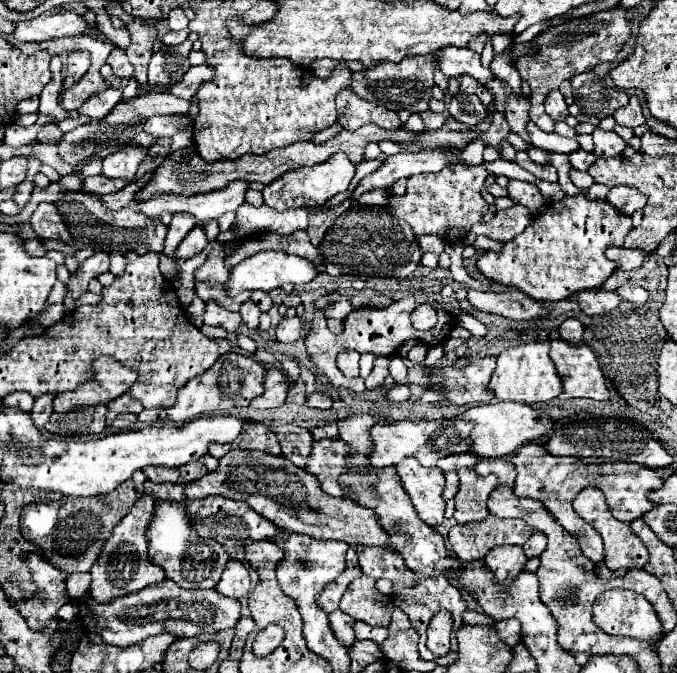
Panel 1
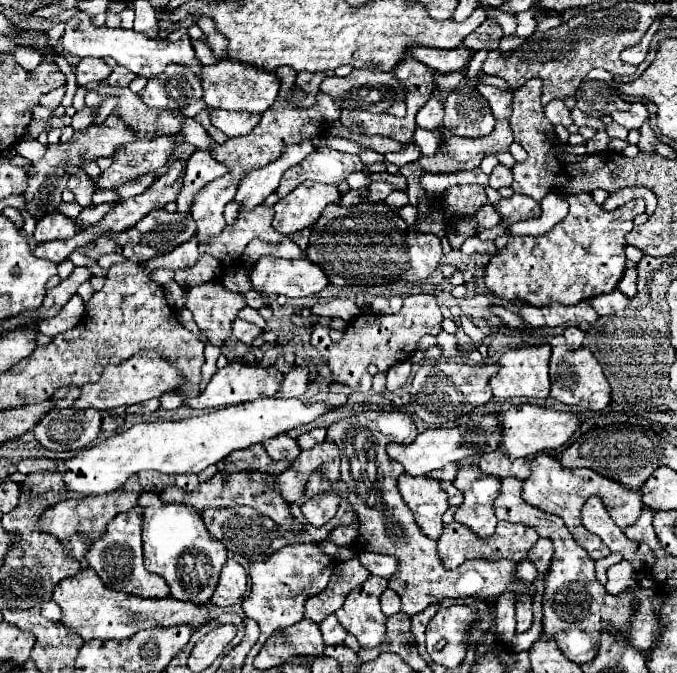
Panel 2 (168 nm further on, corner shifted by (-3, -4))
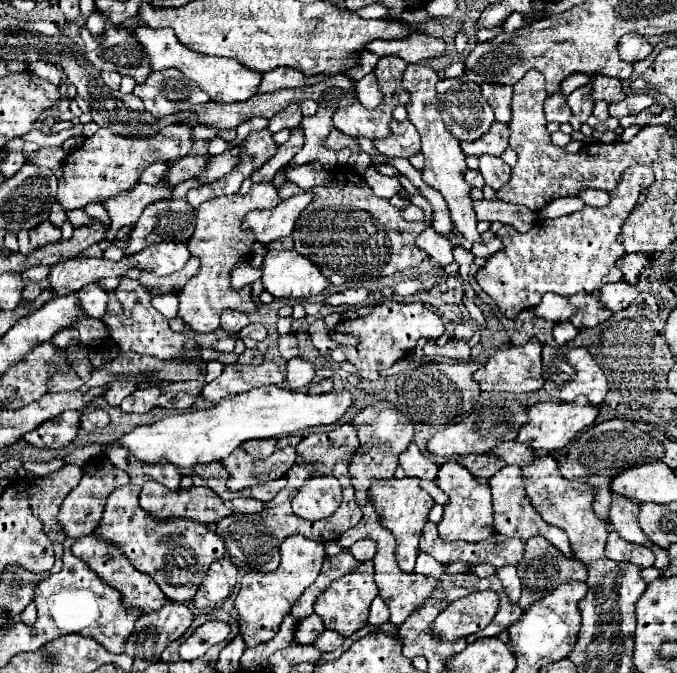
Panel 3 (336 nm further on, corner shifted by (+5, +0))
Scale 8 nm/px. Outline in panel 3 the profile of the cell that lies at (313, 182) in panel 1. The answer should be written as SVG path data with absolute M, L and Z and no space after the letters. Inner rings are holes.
M311 189L303 191L299 195L279 201L279 205L269 211L263 211L263 213L251 211L245 217L243 227L251 229L255 233L255 239L261 243L271 243L275 239L287 237L291 235L297 217L311 201L313 201L313 191Z

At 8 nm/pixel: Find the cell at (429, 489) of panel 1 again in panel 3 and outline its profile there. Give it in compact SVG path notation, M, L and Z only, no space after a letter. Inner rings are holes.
M417 477L385 479L385 481L375 483L369 489L371 501L373 501L377 513L381 515L383 525L397 539L397 563L399 563L401 571L405 571L405 573L411 573L413 567L415 567L415 557L417 557L417 551L419 551L419 535L423 531L423 525L427 523L429 511L435 505L435 501L431 499L431 495L425 493L419 483L421 483L421 479L417 479Z

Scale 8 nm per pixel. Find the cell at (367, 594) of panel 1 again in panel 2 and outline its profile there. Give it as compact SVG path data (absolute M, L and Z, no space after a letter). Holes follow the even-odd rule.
M371 575L363 585L355 587L343 607L335 611L343 629L357 637L363 649L377 647L385 639L385 621L381 613L379 597L387 589L387 579Z

